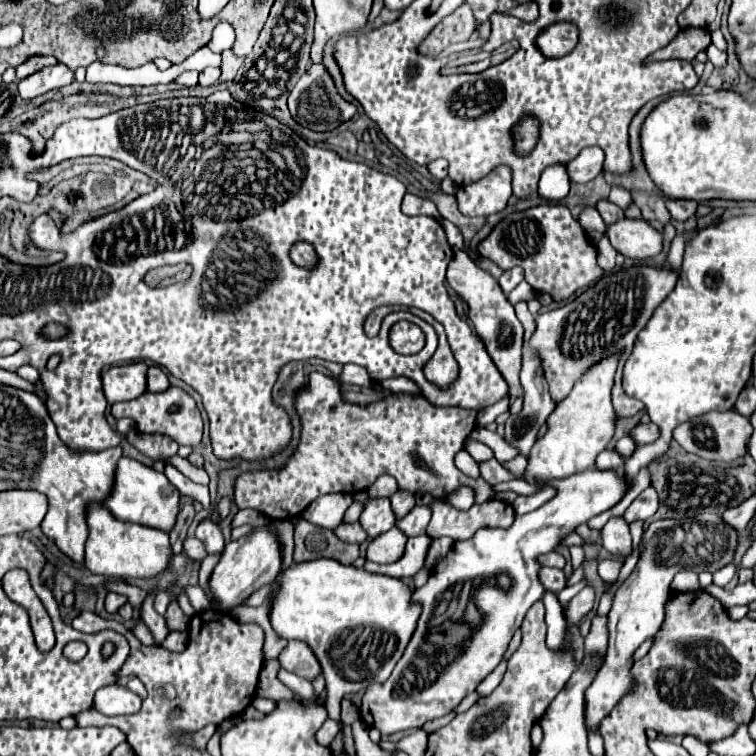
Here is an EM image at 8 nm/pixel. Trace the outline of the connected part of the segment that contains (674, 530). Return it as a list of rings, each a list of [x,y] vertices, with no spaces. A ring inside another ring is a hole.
[[[702,513],[694,519],[680,519],[672,525],[672,521],[654,521],[642,535],[640,543],[640,561],[636,563],[632,575],[620,585],[618,593],[614,595],[612,609],[608,613],[608,653],[604,657],[604,663],[592,681],[592,685],[586,689],[586,729],[598,731],[600,721],[612,711],[616,701],[620,697],[628,695],[632,691],[632,655],[634,651],[652,637],[660,625],[664,623],[664,605],[670,597],[670,583],[672,577],[682,571],[710,571],[724,567],[734,559],[736,547],[738,547],[740,535],[728,527],[722,517],[712,513]]]

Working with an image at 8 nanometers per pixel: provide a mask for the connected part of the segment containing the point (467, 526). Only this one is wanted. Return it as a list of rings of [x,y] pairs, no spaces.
[[[498,499],[486,501],[484,505],[474,505],[468,511],[460,511],[456,507],[448,505],[448,503],[434,503],[434,507],[432,507],[432,521],[428,525],[428,535],[432,539],[448,535],[454,541],[460,541],[460,539],[470,539],[480,527],[510,527],[512,523],[514,523],[514,509],[512,509],[512,505],[504,503],[504,501],[498,501]]]

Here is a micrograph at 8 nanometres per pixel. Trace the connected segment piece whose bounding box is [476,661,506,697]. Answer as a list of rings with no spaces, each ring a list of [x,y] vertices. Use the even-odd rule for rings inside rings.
[[[502,661],[480,685],[478,685],[478,689],[476,689],[476,693],[480,695],[480,697],[486,697],[486,695],[490,695],[496,687],[498,687],[498,683],[502,681],[502,675],[504,675],[504,671],[506,671],[506,661]]]

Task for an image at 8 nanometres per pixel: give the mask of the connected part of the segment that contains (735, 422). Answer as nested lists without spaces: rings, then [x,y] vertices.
[[[710,411],[706,415],[694,417],[686,423],[680,423],[674,429],[674,439],[690,453],[706,459],[706,461],[720,461],[720,463],[734,463],[746,455],[746,447],[752,435],[752,425],[746,417],[736,411]]]

